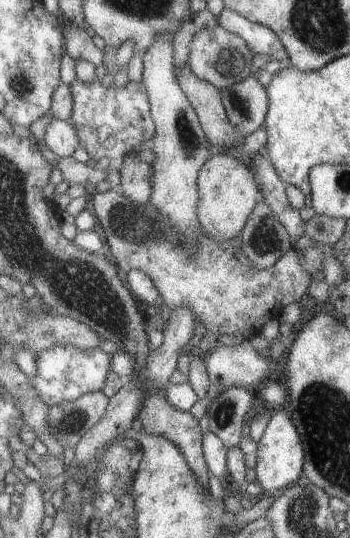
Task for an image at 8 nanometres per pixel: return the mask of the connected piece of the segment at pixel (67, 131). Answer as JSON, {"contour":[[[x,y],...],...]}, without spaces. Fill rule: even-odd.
{"contour":[[[47,120],[44,131],[44,144],[59,158],[72,156],[78,145],[78,137],[73,125],[63,120]]]}

